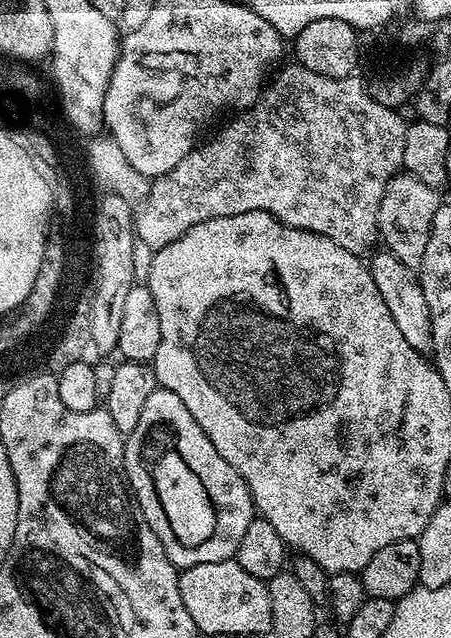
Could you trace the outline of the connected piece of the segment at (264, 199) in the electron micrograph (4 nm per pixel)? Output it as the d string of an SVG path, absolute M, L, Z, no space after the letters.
M290 62L287 68L277 69L278 77L263 87L261 96L250 108L239 111L235 120L230 120L210 141L199 143L175 168L168 170L168 174L157 177L151 183L150 193L141 202L136 212L136 236L147 247L157 250L168 246L168 242L176 242L192 226L196 226L205 220L212 218L224 218L232 214L248 214L249 212L267 212L272 214L280 222L284 222L293 228L308 230L320 234L324 238L332 238L336 246L344 246L350 252L366 254L371 251L370 243L376 240L378 230L378 211L380 210L380 198L384 198L386 183L397 176L400 166L404 162L404 134L407 121L401 120L395 109L382 105L371 95L371 89L358 81L357 75L344 78L328 78L316 70L308 70L302 64Z

